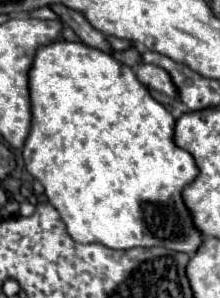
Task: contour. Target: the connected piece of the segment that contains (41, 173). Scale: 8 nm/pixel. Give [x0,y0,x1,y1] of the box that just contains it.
[23,41,203,253]

